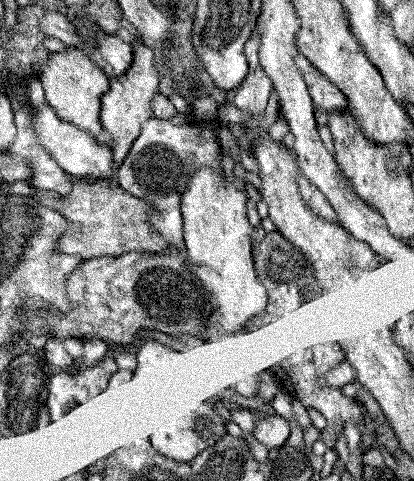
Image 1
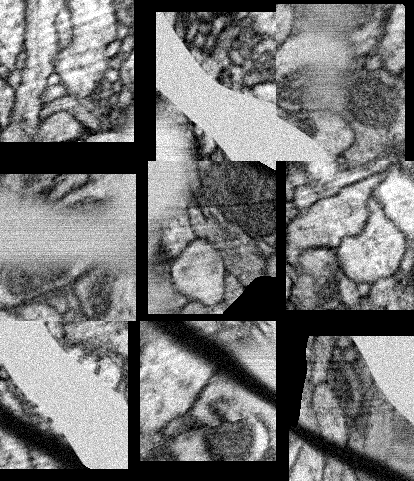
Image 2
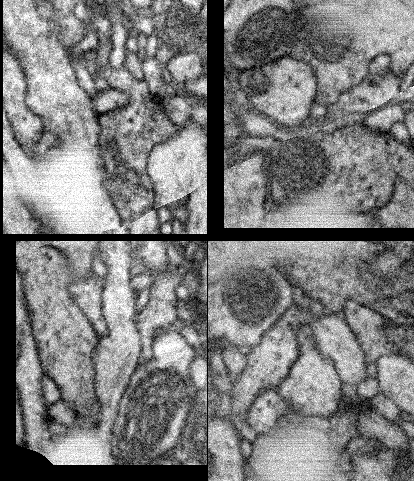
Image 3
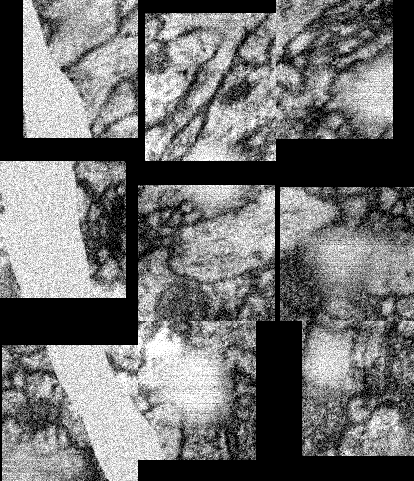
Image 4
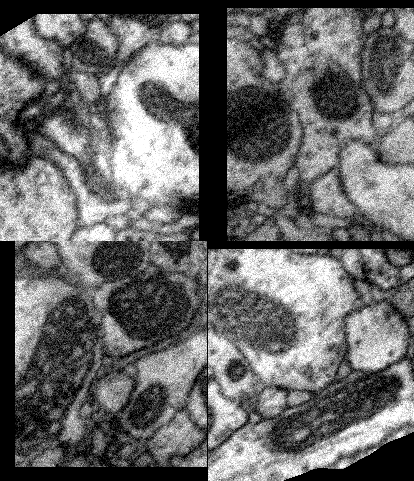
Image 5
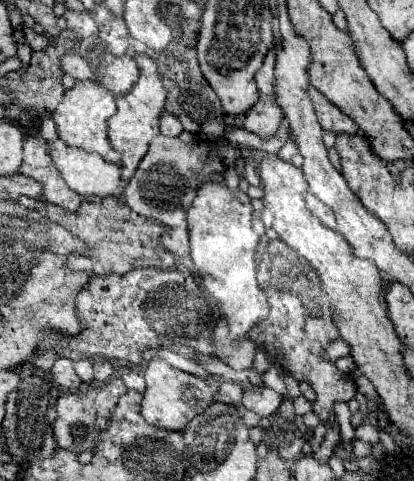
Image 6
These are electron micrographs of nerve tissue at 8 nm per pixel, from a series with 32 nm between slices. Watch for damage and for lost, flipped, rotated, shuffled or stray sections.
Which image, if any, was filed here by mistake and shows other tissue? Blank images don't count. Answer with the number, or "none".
5

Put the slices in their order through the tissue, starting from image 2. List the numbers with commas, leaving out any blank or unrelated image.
2, 6, 1, 4, 3

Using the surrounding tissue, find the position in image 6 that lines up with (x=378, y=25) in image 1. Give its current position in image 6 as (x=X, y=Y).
(x=390, y=59)

